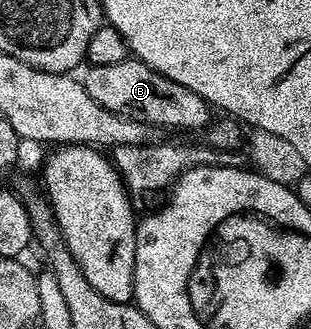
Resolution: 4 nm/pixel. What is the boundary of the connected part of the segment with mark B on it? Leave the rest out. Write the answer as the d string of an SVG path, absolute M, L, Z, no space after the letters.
M132 56L124 58L119 64L99 64L89 66L83 75L87 88L87 96L95 100L95 104L103 104L111 112L121 114L124 118L136 118L138 122L150 127L166 126L169 130L201 130L210 125L211 107L191 88L183 88L175 80L167 80L155 68L143 64Z

